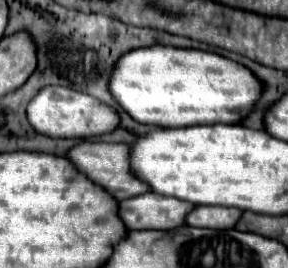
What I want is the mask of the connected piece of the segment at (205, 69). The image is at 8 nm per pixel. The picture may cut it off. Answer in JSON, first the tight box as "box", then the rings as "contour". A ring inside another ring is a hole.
{"box":[111,45,265,127],"contour":[[[153,45],[125,53],[119,57],[111,73],[111,93],[123,105],[123,109],[139,123],[153,127],[191,127],[197,123],[241,123],[253,111],[265,91],[265,83],[259,81],[245,65],[207,53],[199,49],[179,49]]]}

